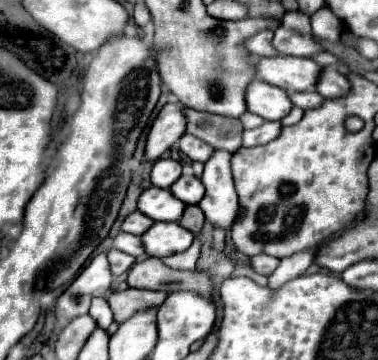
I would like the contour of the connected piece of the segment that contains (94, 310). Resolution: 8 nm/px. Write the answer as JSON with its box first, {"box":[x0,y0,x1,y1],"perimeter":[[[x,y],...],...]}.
{"box":[89,298,113,330],"perimeter":[[[95,298],[93,300],[89,316],[93,316],[93,320],[97,322],[97,326],[103,328],[103,330],[107,330],[109,324],[113,322],[113,314],[111,314],[111,308],[109,308],[109,304],[107,304],[105,298]]]}

